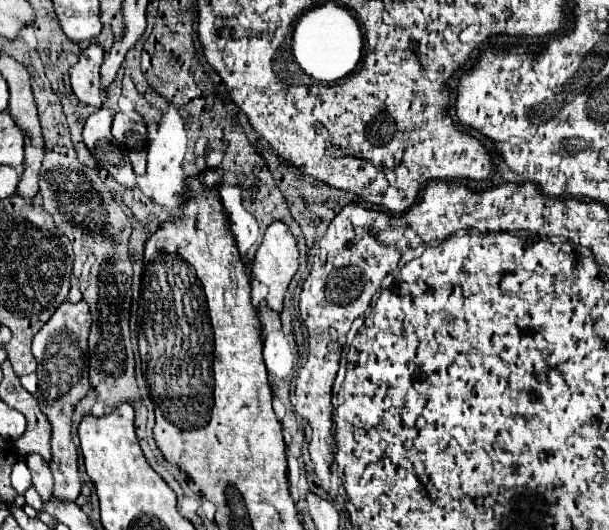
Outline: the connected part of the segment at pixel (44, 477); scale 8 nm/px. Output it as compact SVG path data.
M28 453L26 455L26 463L28 463L28 469L32 473L32 483L34 483L36 491L40 493L40 497L44 501L48 501L48 497L52 493L52 485L54 485L48 463L38 453Z

